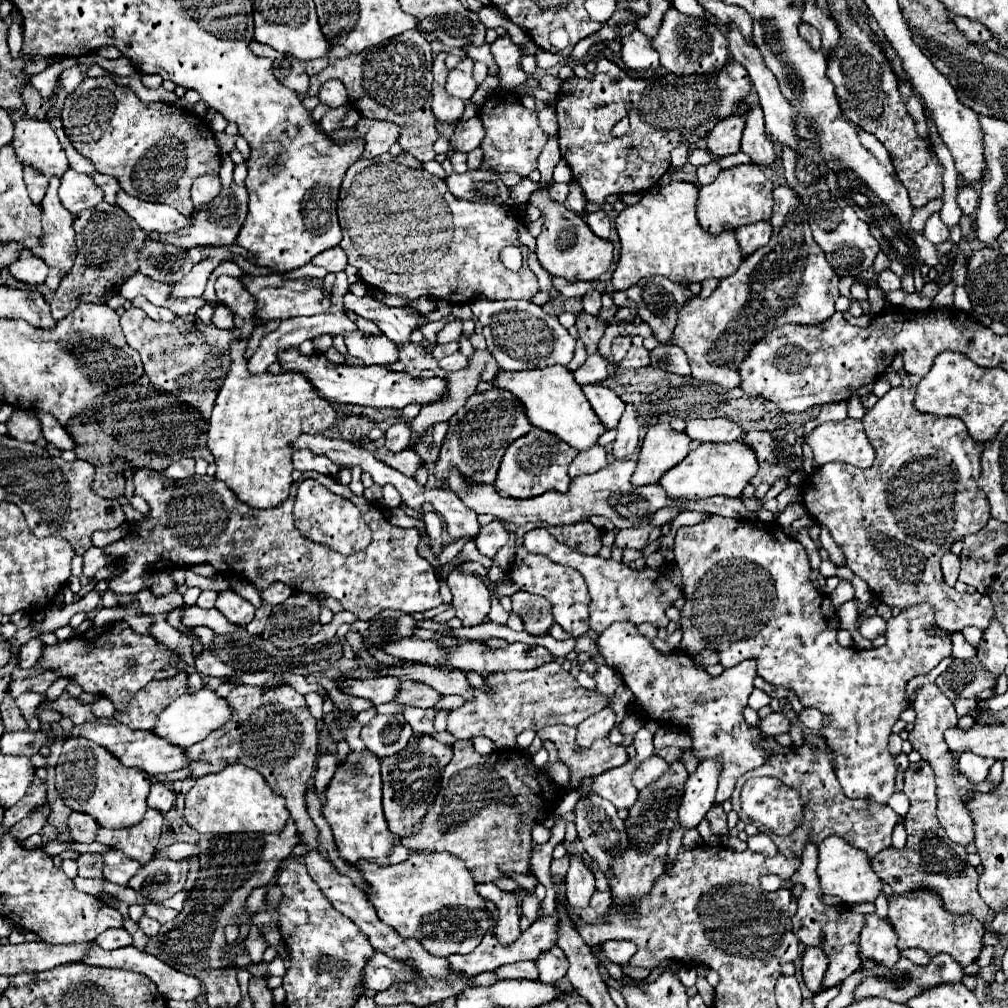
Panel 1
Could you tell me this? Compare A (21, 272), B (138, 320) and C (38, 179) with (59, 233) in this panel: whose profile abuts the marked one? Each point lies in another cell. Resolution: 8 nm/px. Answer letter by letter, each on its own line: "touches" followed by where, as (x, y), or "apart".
A: touches (42, 261)
B: apart
C: touches (45, 191)

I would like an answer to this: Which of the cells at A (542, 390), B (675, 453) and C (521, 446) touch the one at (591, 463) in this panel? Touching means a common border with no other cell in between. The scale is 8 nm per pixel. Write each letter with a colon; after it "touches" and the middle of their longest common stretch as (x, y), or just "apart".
A: touches (588, 448)
B: apart
C: touches (570, 464)

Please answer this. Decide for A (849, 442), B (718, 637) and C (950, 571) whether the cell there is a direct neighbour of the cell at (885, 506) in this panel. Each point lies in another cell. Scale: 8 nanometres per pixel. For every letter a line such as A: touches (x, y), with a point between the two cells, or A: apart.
A: touches (852, 464)
B: touches (928, 605)
C: touches (941, 570)

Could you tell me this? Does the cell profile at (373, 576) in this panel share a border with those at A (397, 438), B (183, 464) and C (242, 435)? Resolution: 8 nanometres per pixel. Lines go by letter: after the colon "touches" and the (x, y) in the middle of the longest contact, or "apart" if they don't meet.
A: apart
B: touches (176, 479)
C: touches (244, 501)

